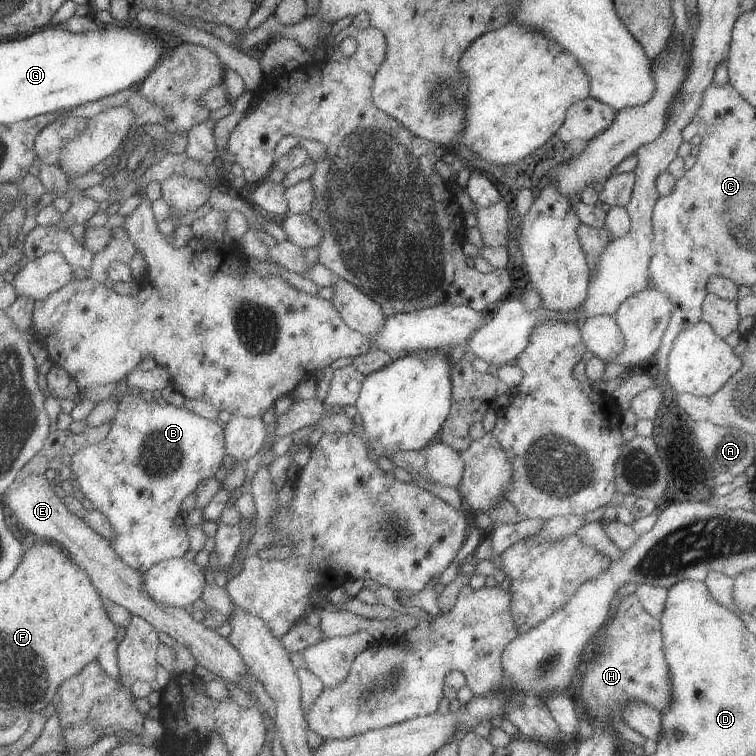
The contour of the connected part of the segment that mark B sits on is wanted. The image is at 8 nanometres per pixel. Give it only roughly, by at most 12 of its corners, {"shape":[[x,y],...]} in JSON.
{"shape":[[120,400],[73,454],[77,492],[145,574],[191,549],[184,501],[223,468],[221,423]]}

